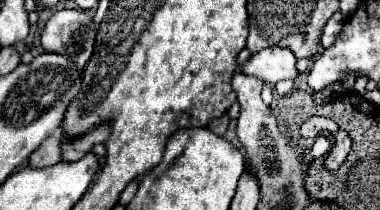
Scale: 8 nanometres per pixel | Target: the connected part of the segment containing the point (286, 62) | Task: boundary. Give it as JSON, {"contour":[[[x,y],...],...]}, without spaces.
{"contour":[[[269,47],[263,49],[255,55],[251,55],[251,59],[243,65],[243,71],[247,75],[259,77],[265,83],[279,83],[283,79],[297,79],[299,71],[297,71],[297,57],[291,55],[291,51],[281,49],[281,47]]]}

